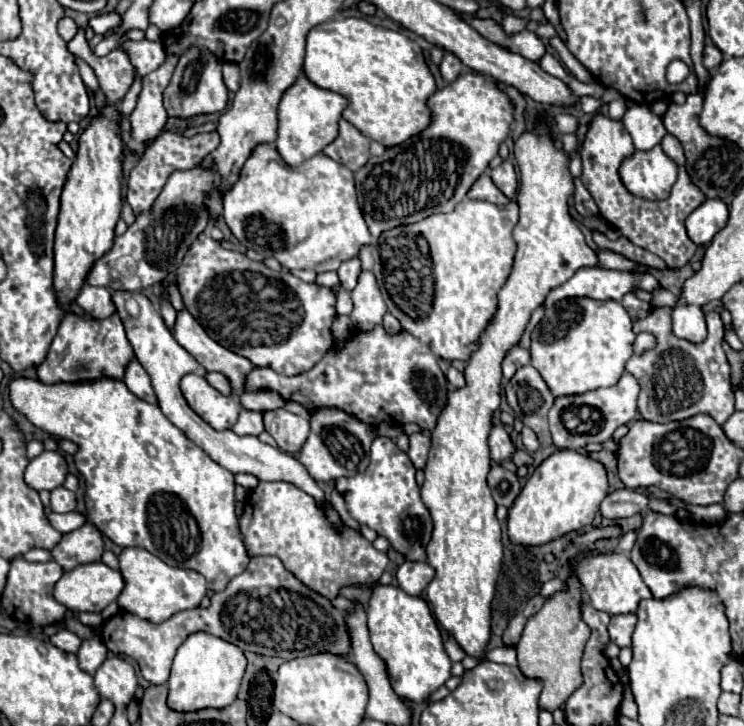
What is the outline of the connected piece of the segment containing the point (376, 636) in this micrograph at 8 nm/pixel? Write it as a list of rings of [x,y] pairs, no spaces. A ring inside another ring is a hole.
[[[376,585],[366,607],[368,631],[376,655],[384,661],[394,693],[406,701],[424,703],[450,679],[450,659],[444,651],[440,629],[422,597],[410,597],[400,587]]]

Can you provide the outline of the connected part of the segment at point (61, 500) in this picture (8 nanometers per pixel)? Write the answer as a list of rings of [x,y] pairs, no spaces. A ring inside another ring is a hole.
[[[56,487],[50,497],[50,507],[54,513],[70,513],[76,507],[76,495],[64,487]]]

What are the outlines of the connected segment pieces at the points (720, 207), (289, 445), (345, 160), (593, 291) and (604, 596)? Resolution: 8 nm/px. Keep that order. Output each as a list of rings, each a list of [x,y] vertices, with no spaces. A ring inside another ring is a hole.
[[[706,199],[685,220],[688,237],[696,245],[706,245],[728,223],[728,207],[722,199]]]
[[[272,409],[264,413],[264,429],[276,439],[278,447],[286,453],[298,453],[306,441],[310,423],[286,409]]]
[[[340,119],[340,133],[324,149],[324,155],[346,165],[350,171],[358,171],[370,159],[370,139],[364,137],[354,125]]]
[[[580,269],[560,287],[552,289],[546,297],[546,307],[554,305],[566,297],[590,297],[600,301],[622,301],[626,293],[634,293],[636,289],[656,289],[660,287],[656,277],[650,273],[634,273],[634,271],[614,271],[614,269]]]
[[[606,553],[606,555],[592,555],[584,563],[580,561],[574,569],[574,573],[580,577],[582,587],[590,595],[592,607],[598,611],[606,611],[608,615],[624,615],[624,613],[636,613],[638,603],[642,599],[650,599],[652,593],[642,581],[638,569],[634,563],[620,553]]]

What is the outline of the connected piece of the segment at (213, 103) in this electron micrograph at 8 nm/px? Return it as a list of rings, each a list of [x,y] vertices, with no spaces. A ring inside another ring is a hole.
[[[190,49],[186,51],[172,75],[170,85],[164,91],[164,107],[170,117],[190,119],[196,115],[220,113],[228,105],[228,89],[222,81],[222,63],[216,57],[210,57],[206,49]]]

